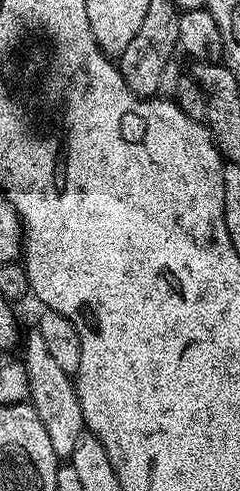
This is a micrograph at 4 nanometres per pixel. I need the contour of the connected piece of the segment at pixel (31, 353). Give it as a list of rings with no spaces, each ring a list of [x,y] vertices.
[[[30,330],[27,336],[25,333],[20,344],[21,348],[22,364],[26,367],[25,379],[30,386],[29,403],[34,405],[36,414],[40,414],[40,422],[44,422],[44,431],[52,441],[54,453],[59,458],[73,457],[76,442],[80,442],[80,438],[86,432],[86,423],[80,410],[80,400],[78,392],[74,389],[71,373],[60,370],[60,366],[52,359],[52,353],[48,351],[44,338],[40,338],[37,330]]]

